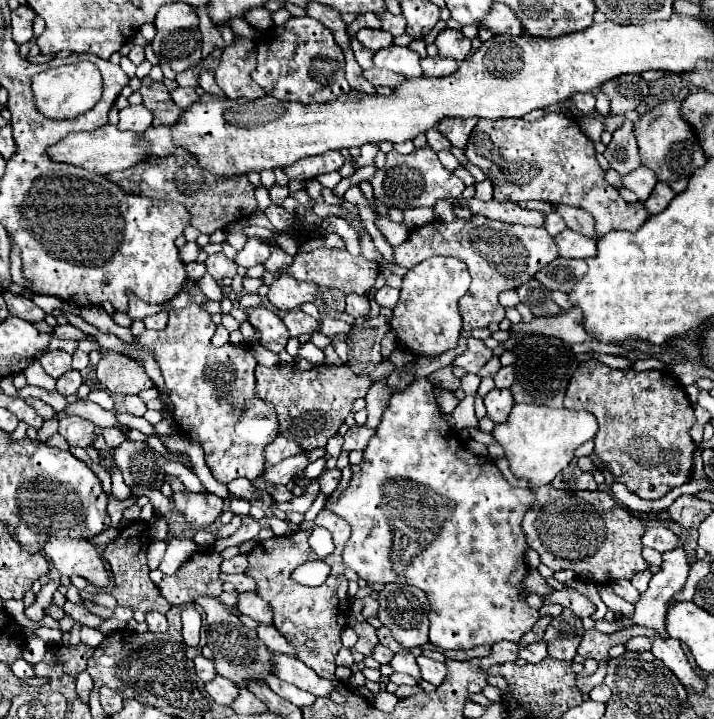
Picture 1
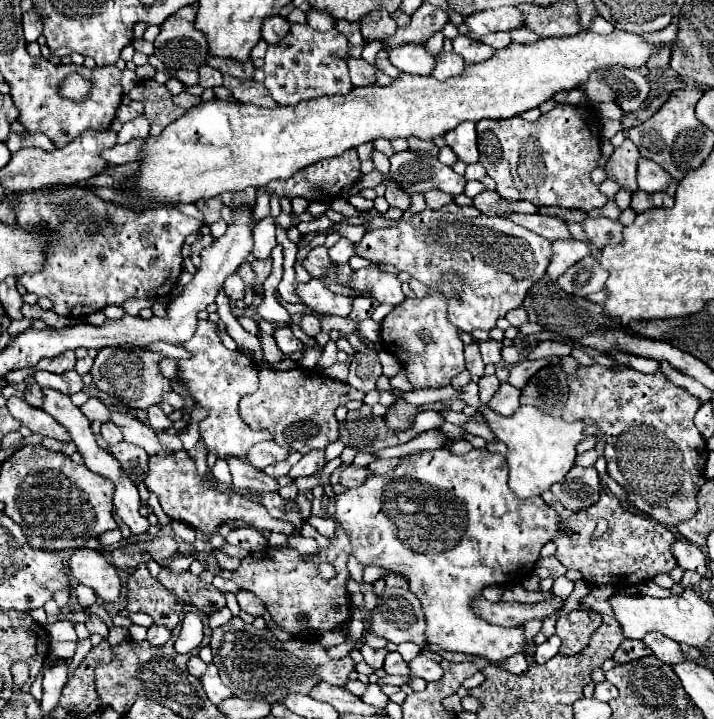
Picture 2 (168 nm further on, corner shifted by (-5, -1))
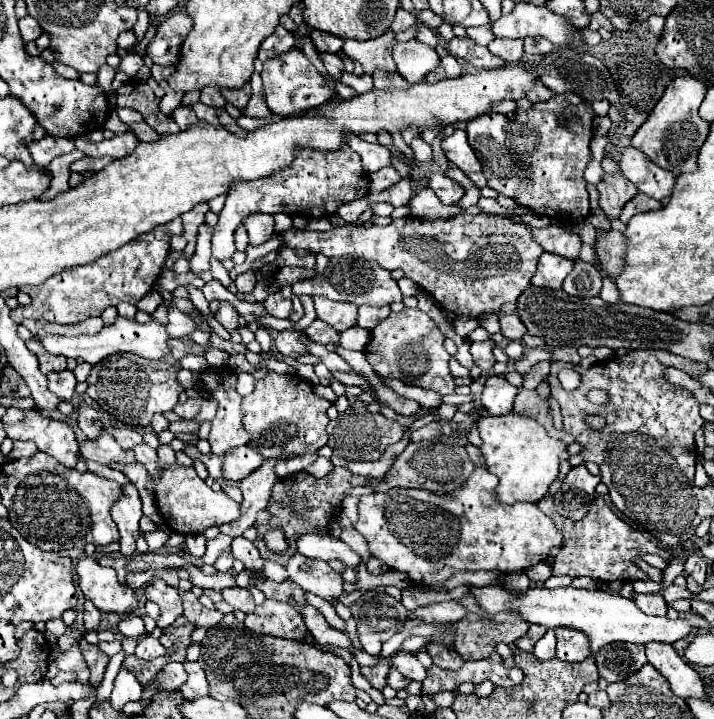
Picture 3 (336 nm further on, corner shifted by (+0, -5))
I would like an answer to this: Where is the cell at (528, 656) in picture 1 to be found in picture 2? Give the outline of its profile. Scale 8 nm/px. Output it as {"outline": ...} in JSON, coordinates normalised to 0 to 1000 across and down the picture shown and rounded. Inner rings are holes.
{"outline":[[[782,885],[768,887],[762,896],[751,898],[751,910],[748,910],[751,921],[754,924],[765,924],[776,910],[782,910],[782,901],[784,901],[784,887]]]}

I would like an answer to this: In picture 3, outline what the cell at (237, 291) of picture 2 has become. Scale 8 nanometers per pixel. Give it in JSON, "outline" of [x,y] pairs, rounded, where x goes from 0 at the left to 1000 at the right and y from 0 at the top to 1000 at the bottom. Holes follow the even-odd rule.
{"outline":[[[310,420],[310,426],[307,426],[307,431],[304,431],[301,442],[304,442],[304,448],[307,448],[318,462],[332,459],[335,437],[332,437],[332,431],[329,431],[321,420]]]}

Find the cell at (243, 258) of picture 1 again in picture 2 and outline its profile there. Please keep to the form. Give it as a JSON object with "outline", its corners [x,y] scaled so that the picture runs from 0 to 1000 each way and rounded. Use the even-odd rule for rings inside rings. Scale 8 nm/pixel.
{"outline":[[[381,300],[364,306],[356,314],[353,328],[356,328],[356,348],[353,348],[353,353],[359,356],[359,362],[375,362],[381,345],[387,342],[387,312],[384,312]]]}

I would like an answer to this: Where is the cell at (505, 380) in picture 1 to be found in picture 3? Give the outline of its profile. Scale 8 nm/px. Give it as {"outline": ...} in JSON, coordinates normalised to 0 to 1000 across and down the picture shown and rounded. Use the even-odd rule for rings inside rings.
{"outline":[[[755,503],[744,512],[744,517],[735,523],[735,531],[732,531],[732,540],[741,540],[741,542],[749,542],[769,520],[769,503]]]}

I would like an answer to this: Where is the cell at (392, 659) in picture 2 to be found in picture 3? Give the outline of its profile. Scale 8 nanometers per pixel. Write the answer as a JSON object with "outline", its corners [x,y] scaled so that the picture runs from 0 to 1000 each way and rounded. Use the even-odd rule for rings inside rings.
{"outline":[[[548,929],[542,949],[545,949],[545,954],[548,954],[550,960],[567,960],[576,946],[573,946],[573,943],[564,943],[564,937],[559,937],[553,929]]]}

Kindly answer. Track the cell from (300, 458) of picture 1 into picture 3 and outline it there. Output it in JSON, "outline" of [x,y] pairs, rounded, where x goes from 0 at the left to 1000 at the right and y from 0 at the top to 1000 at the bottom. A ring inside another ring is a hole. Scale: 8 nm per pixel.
{"outline":[[[450,634],[441,640],[441,645],[436,645],[436,648],[430,651],[430,656],[438,659],[441,665],[452,665],[452,662],[458,662],[464,654],[466,654],[464,640],[461,640],[461,637],[450,637]]]}

